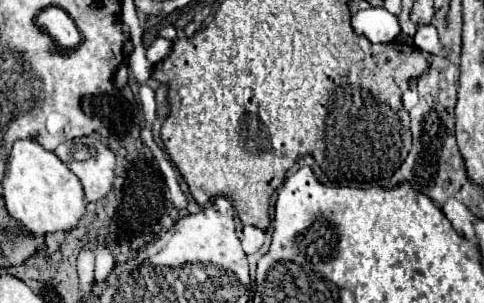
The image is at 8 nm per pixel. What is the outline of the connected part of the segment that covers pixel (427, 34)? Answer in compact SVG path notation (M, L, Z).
M424 25L418 27L416 35L414 35L414 45L430 55L436 55L440 51L440 39L438 39L438 31L434 25Z

